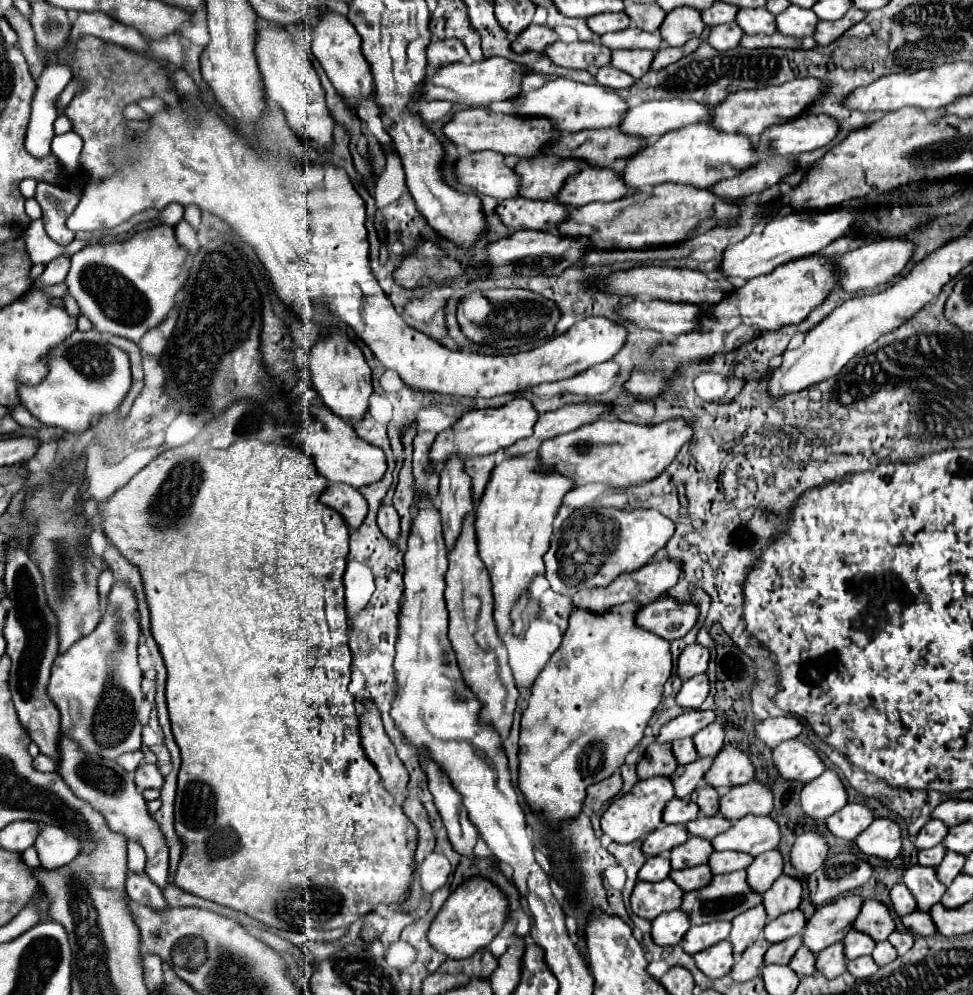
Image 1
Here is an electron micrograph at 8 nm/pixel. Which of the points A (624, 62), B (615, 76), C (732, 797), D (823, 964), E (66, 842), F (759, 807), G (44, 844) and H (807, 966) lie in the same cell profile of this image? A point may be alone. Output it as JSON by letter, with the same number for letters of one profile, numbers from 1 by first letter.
{"A":1,"B":2,"C":3,"D":4,"E":5,"F":3,"G":5,"H":6}

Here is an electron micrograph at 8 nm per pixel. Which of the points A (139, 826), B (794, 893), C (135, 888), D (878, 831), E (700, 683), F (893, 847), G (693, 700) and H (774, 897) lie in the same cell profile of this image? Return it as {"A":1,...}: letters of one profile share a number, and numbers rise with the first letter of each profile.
{"A":1,"B":2,"C":3,"D":4,"E":5,"F":4,"G":5,"H":2}

